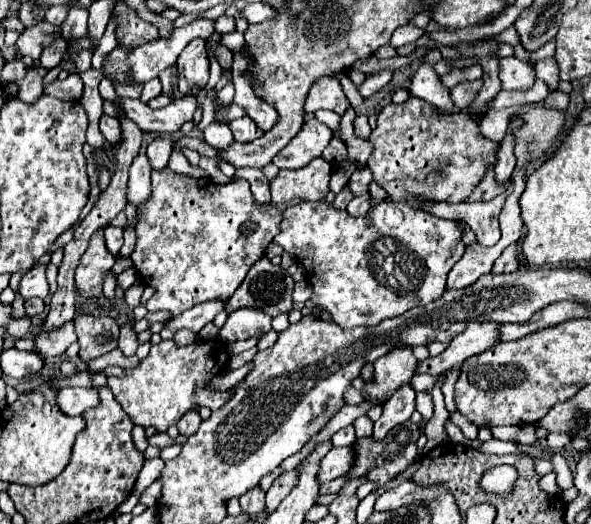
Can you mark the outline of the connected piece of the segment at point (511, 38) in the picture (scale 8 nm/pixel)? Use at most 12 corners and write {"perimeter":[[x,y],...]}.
{"perimeter":[[513,26],[491,36],[491,40],[519,44],[519,34]]}

